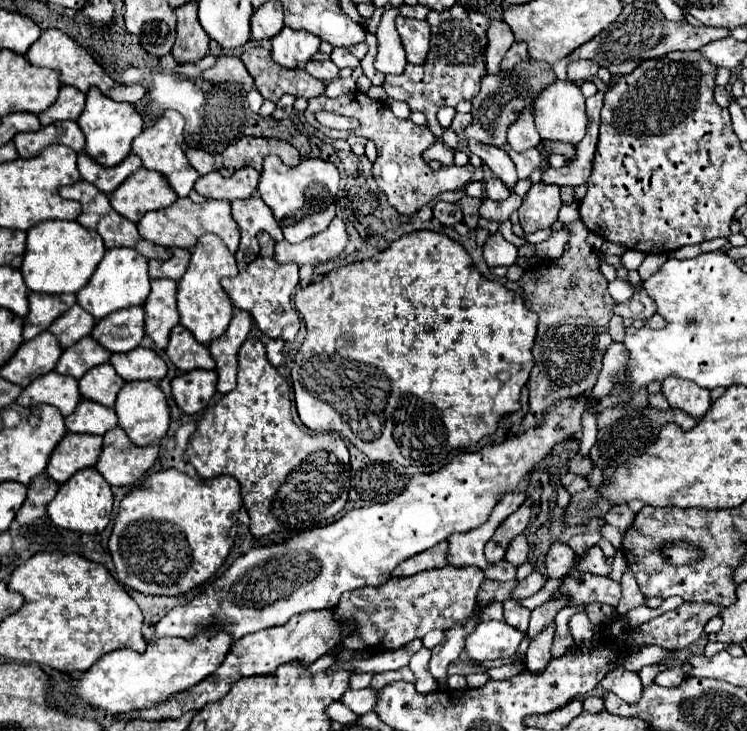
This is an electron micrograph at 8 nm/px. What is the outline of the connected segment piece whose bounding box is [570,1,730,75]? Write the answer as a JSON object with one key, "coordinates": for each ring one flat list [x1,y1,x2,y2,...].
{"coordinates":[[634,1,624,7,620,17,604,29,600,35,578,47,574,53,570,53,570,59,592,59,606,67,612,75,628,75,632,69,636,69,638,63,650,57,662,57,670,51,694,51,700,49,702,45,708,45,712,41,724,39,730,35,730,29,720,29,720,27,692,27,690,23,684,21,670,21,664,17,656,1]]}

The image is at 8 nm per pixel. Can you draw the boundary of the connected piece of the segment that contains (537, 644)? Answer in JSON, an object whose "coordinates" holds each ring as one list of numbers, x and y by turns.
{"coordinates":[[550,623,540,635,536,635,528,647,526,653,526,671,530,673,542,673,548,665,550,657,550,645,554,637,554,623]]}

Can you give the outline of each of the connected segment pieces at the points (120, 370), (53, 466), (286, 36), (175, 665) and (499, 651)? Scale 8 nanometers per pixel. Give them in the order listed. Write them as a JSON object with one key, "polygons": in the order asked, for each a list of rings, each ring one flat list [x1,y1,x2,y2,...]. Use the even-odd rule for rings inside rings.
{"polygons":[[[136,347,130,353,116,353,110,357,110,363,124,381,160,381,166,377,168,371,164,359,156,351,144,347]],[[68,433,68,437,64,437,54,449,46,473,54,481,60,481,60,485,66,483,76,471,96,465,102,453,102,443,100,435]],[[284,27,282,33,274,35,270,41,272,41,272,59,288,69,304,67,306,61,320,47,320,37,306,31,294,31,290,27]],[[202,631,190,641,164,637,156,643,148,643,146,653,142,655,136,655,132,649,112,651,100,657,100,661,96,661,96,665,92,665,88,673,78,677,78,683,70,689,66,697,80,699,88,707,112,715,150,709,160,705,160,701,166,701,170,695,190,689,208,675,212,675,224,661,230,647,232,647,232,637,228,637,228,633]],[[482,621,478,623,476,631,468,635,466,639,466,653,470,659,484,663,494,659,506,659,512,657,520,643,524,639,524,633,518,629,512,629,504,621]]]}

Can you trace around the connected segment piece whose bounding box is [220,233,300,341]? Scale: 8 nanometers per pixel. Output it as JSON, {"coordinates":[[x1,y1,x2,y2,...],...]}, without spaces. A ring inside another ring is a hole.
{"coordinates":[[260,233,258,243,260,255,250,265,246,265,236,277,222,279,220,285,226,289,226,295,232,299,232,305,236,309,248,311,254,317,256,325,266,337,294,341,296,333,300,331,300,319,298,313,292,309,290,295,298,285,298,265,296,263,280,265,274,261,274,239,268,233]]}

